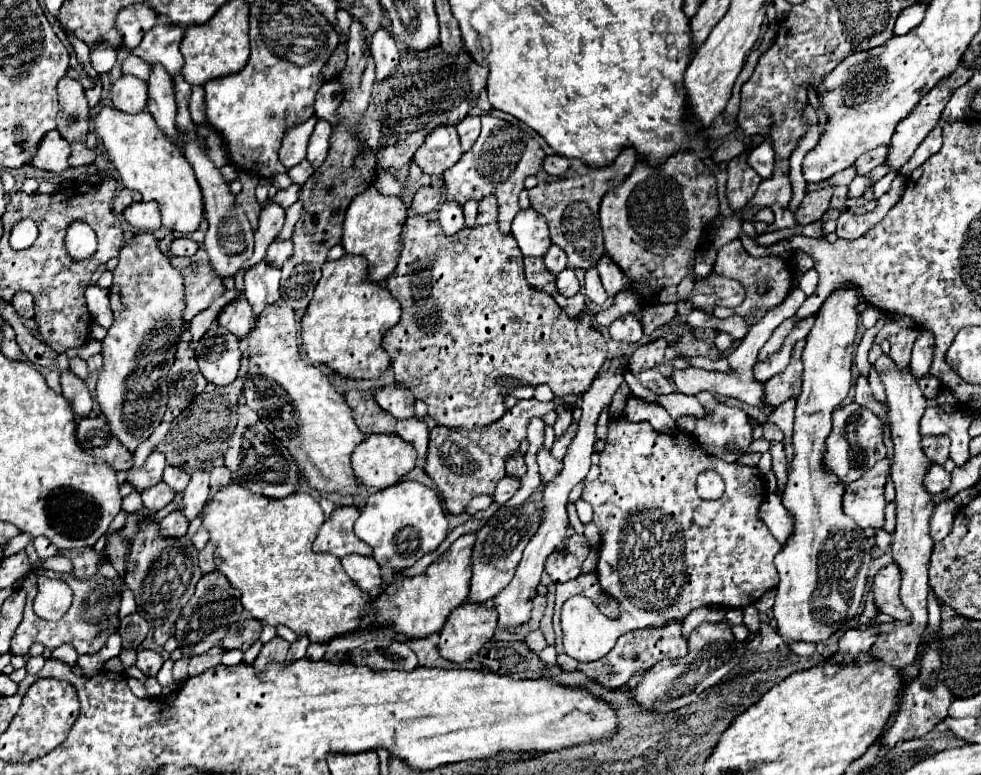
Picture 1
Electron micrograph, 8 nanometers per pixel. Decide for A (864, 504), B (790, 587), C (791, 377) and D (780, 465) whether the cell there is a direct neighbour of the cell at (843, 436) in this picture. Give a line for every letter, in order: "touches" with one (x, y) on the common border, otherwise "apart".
A: touches (867, 469)
B: touches (825, 451)
C: apart
D: apart

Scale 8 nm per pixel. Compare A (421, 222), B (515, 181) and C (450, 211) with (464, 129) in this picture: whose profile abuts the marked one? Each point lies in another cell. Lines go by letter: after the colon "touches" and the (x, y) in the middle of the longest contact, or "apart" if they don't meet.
A: apart
B: touches (477, 137)
C: apart

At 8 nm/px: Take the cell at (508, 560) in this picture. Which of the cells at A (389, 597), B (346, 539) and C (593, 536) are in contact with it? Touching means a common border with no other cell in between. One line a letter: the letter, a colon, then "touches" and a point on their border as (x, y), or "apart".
A: touches (471, 566)
B: apart
C: apart

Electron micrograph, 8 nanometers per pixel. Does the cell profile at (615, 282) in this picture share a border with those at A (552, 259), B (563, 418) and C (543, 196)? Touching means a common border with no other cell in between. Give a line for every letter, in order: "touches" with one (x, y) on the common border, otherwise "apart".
A: apart
B: apart
C: touches (600, 260)

